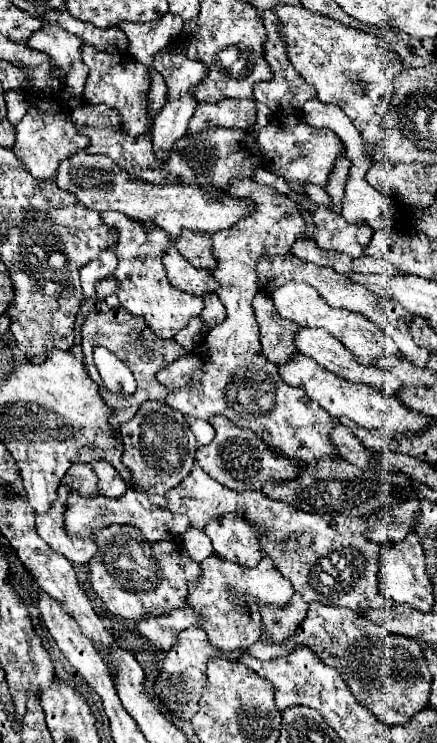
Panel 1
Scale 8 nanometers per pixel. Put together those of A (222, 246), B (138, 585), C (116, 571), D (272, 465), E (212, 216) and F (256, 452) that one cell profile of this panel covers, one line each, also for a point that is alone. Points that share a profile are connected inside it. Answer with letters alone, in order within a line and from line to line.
A
B C
D F
E

